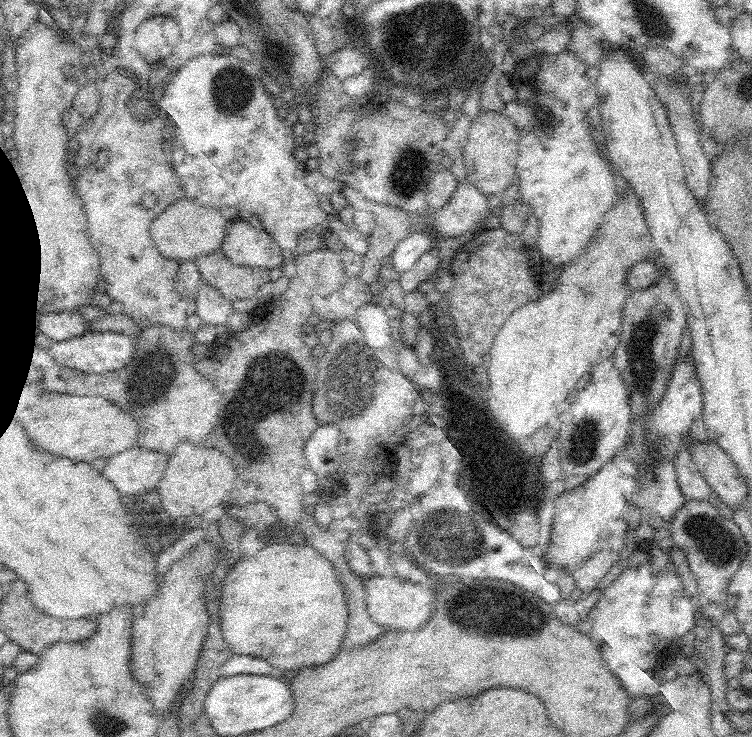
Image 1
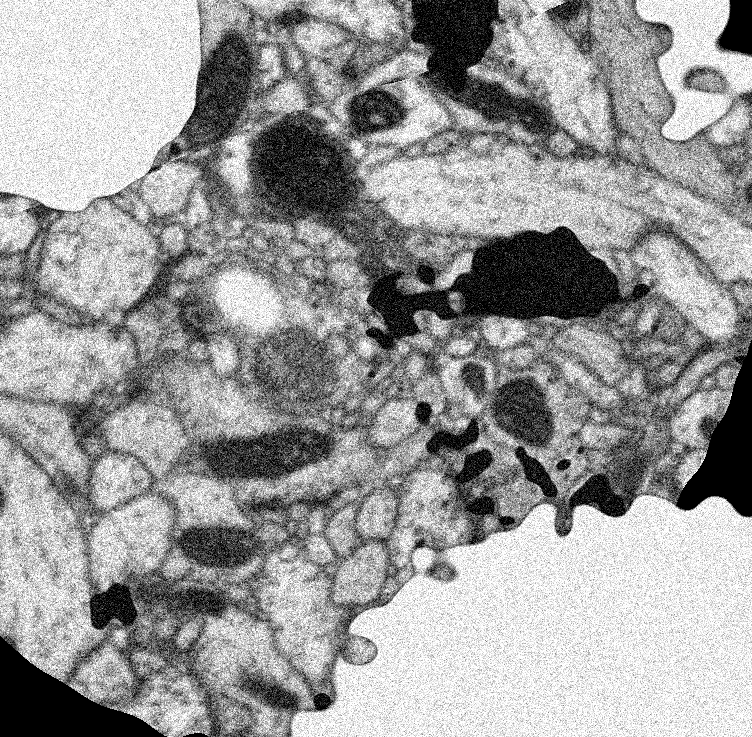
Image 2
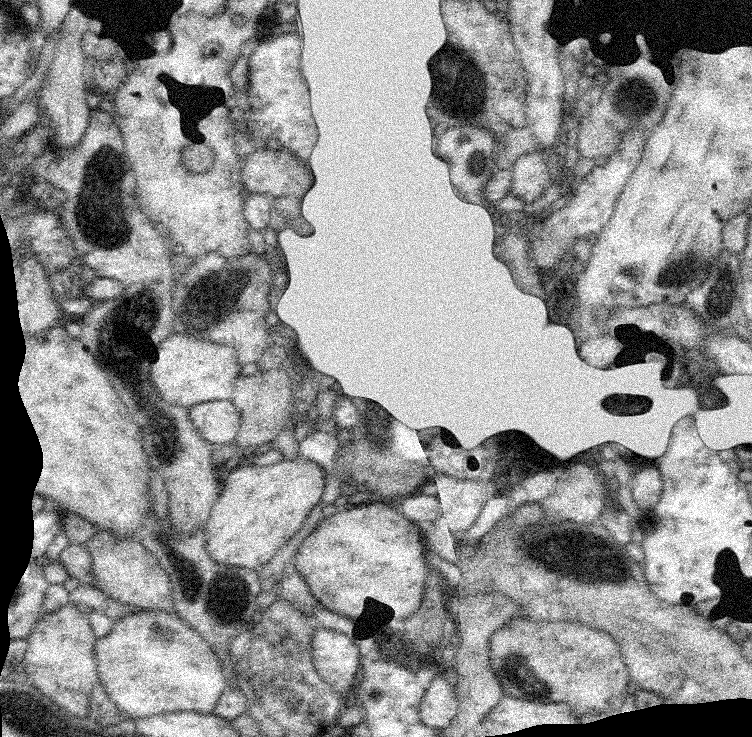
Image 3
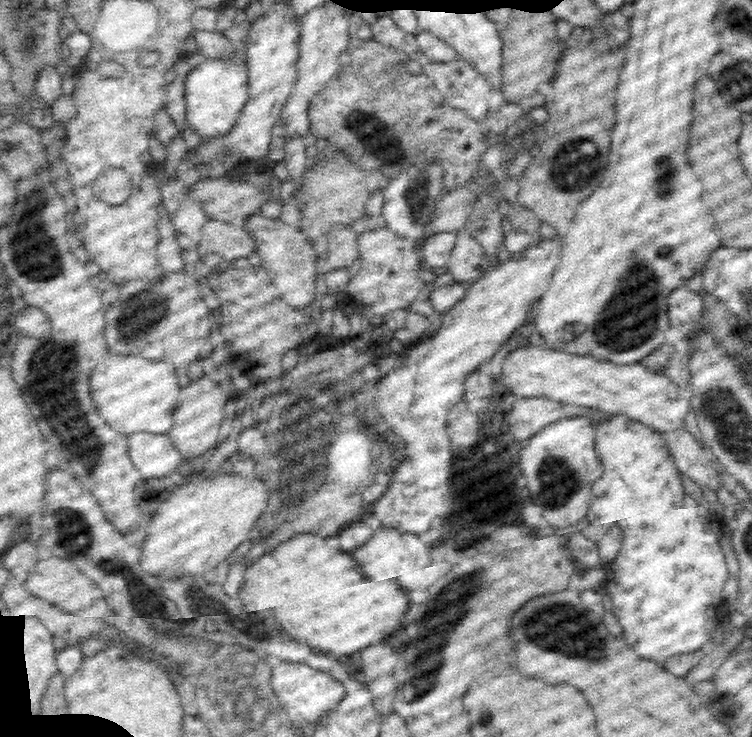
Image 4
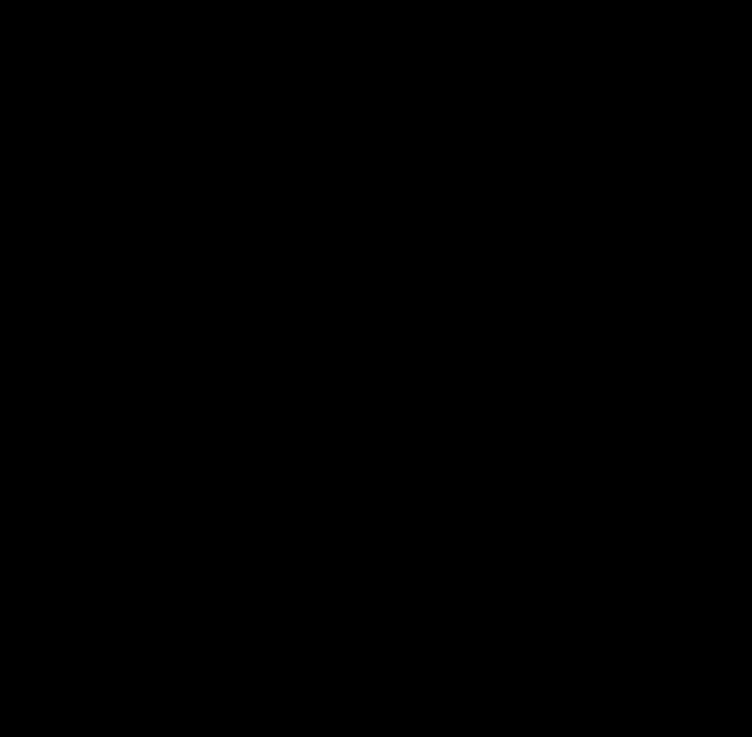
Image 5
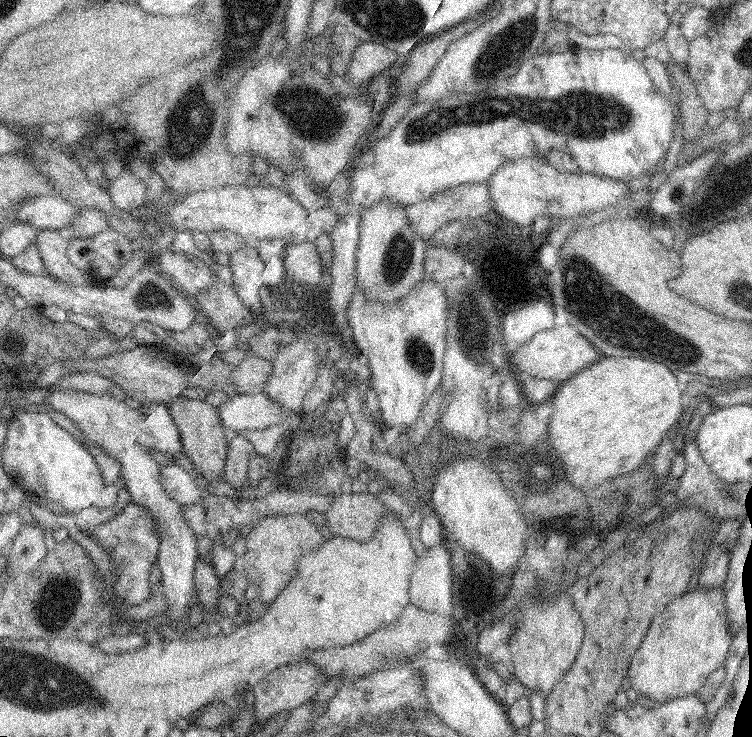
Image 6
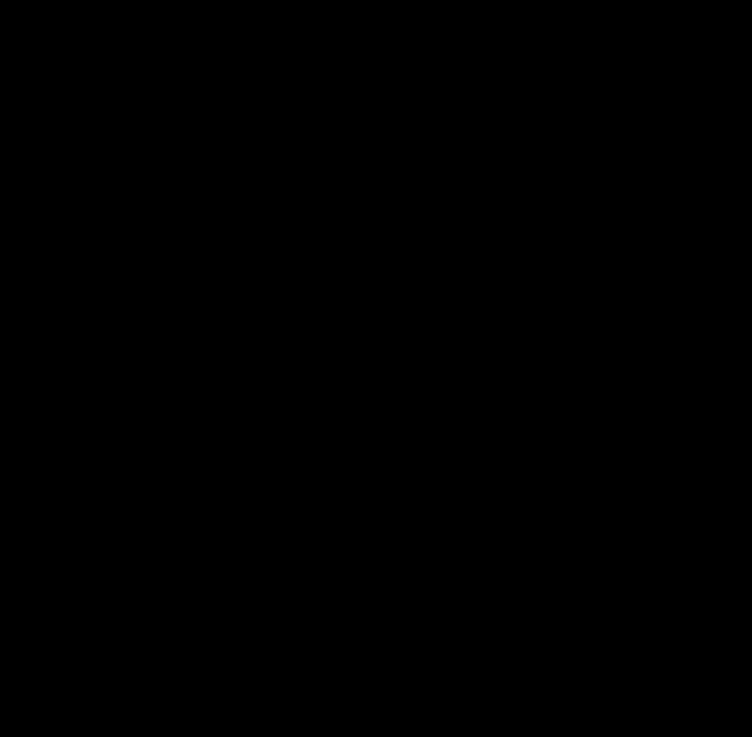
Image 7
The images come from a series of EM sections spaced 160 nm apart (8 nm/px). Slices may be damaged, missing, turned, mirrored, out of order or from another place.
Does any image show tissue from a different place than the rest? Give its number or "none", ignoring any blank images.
none

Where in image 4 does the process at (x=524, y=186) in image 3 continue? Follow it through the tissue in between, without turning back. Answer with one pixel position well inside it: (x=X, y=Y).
(x=468, y=264)

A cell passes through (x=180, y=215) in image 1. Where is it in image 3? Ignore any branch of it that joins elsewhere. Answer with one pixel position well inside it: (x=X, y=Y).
(x=284, y=172)

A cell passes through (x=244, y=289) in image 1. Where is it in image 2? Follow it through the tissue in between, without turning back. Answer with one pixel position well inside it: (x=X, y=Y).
(x=340, y=529)

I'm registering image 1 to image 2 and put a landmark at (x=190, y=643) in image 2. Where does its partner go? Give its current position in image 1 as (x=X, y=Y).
(x=49, y=322)

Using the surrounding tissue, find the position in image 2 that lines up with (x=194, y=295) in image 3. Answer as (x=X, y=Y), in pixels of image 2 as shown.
(x=229, y=566)

